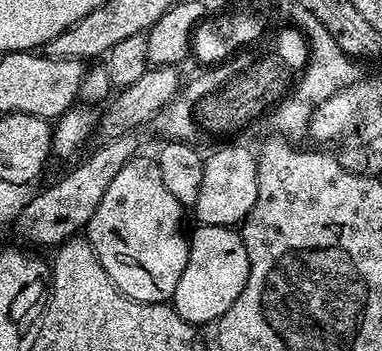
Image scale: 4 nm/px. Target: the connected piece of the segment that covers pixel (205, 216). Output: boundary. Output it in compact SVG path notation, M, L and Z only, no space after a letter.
M222 148L207 155L204 160L204 174L200 194L192 206L198 215L198 224L212 226L238 226L246 219L256 202L258 185L258 161L253 151L246 148Z

